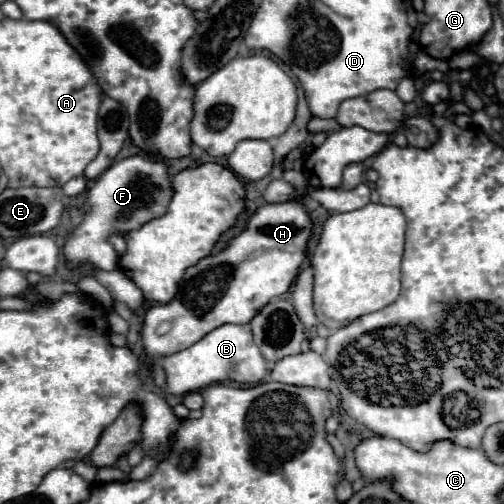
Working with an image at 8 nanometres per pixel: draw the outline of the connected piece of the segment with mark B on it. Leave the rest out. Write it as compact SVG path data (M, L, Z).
M220 325L202 337L192 347L164 357L164 371L168 377L168 391L172 395L186 395L200 391L212 383L236 381L236 383L260 383L266 375L266 359L258 345L254 345L252 333L244 325Z

